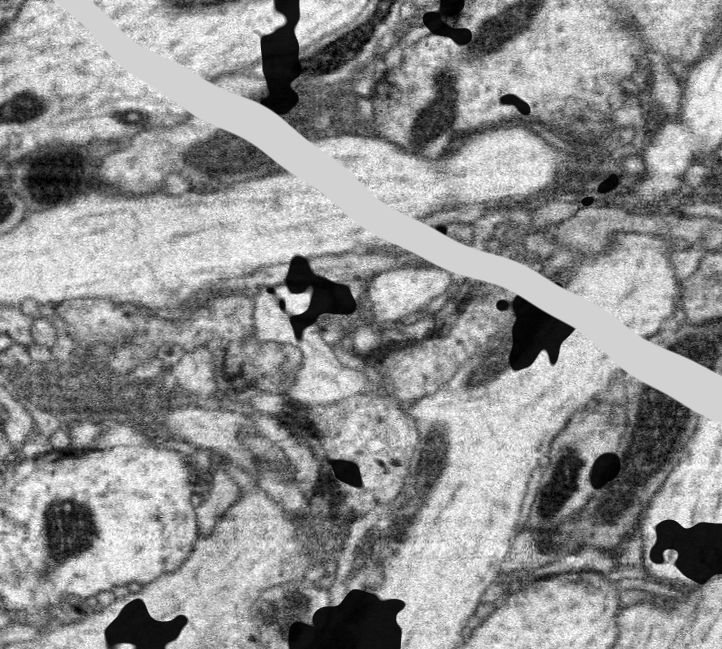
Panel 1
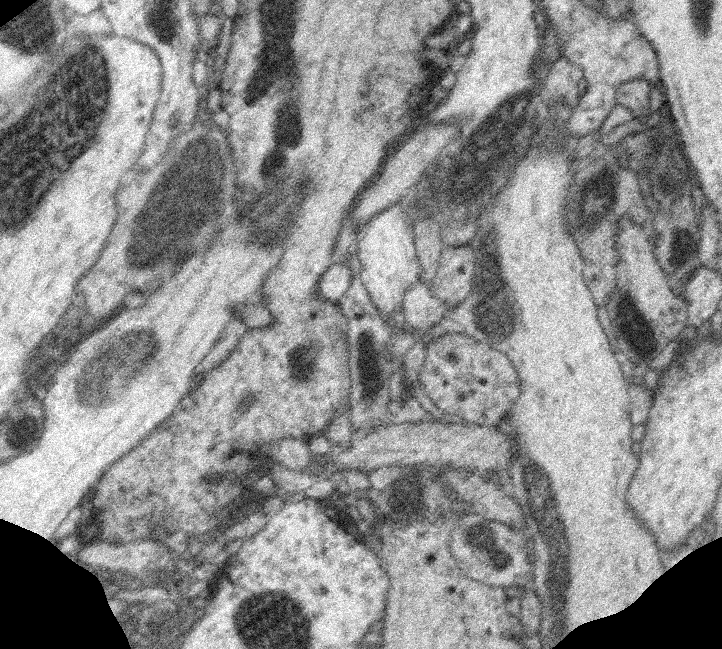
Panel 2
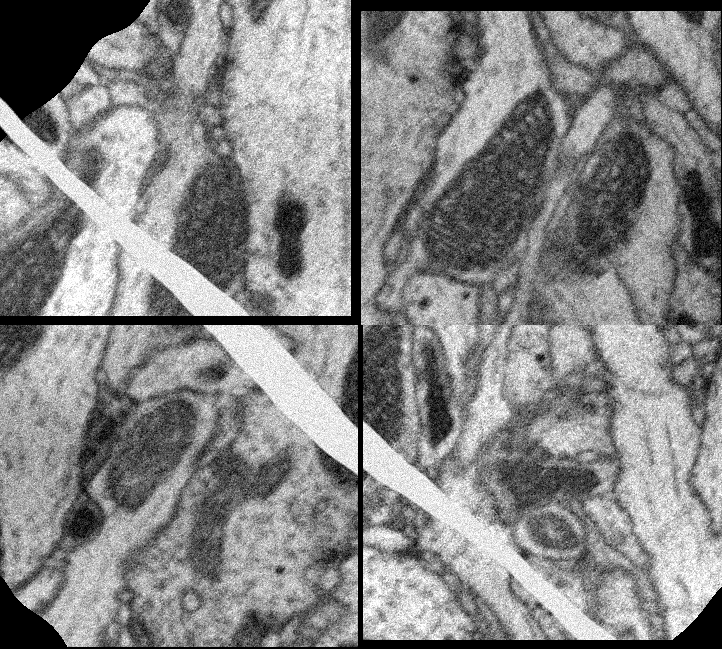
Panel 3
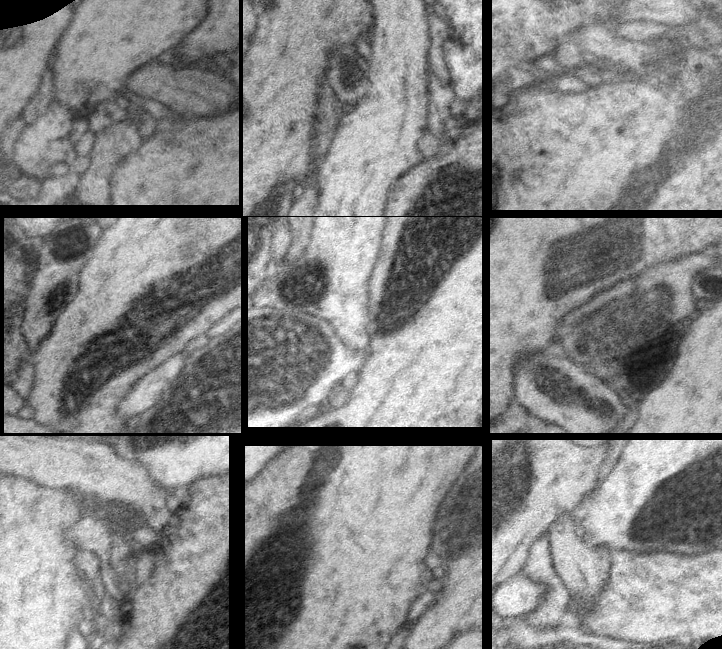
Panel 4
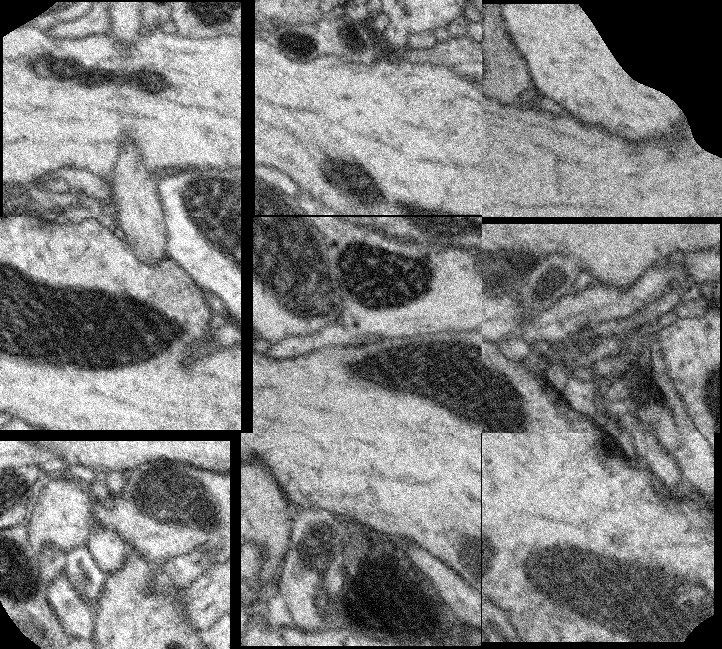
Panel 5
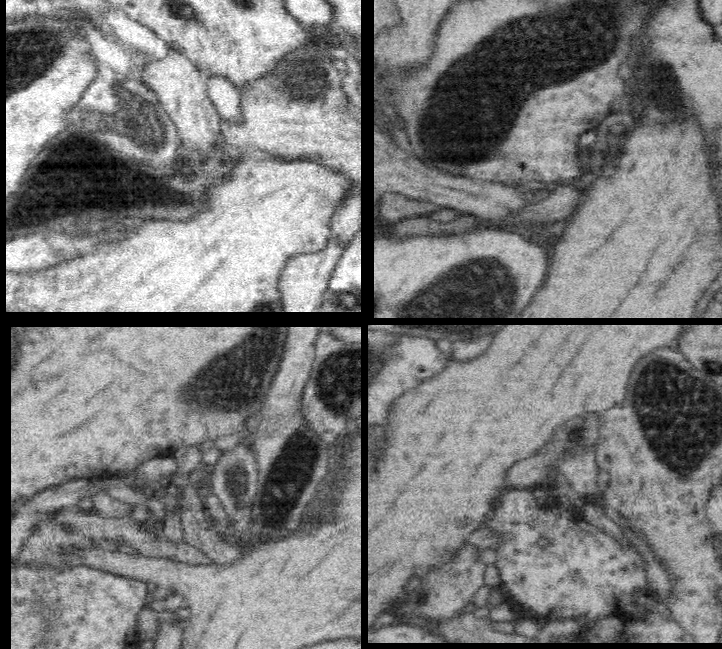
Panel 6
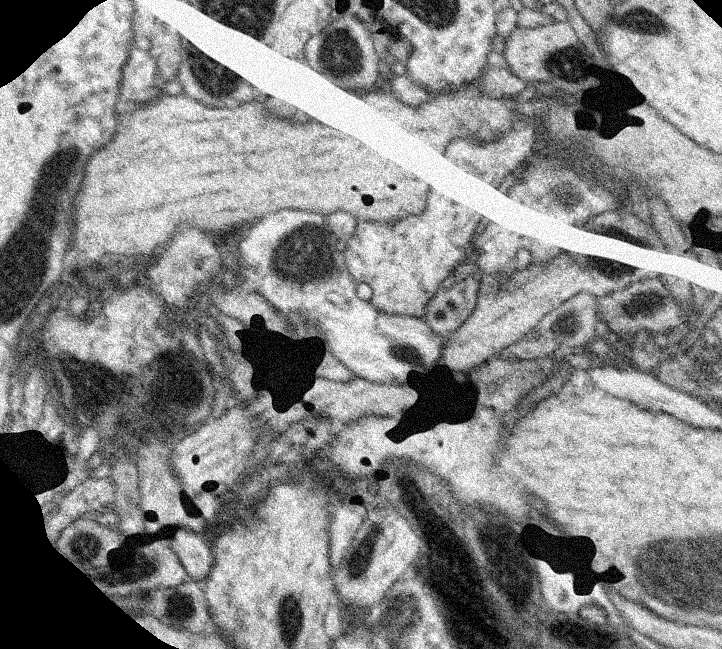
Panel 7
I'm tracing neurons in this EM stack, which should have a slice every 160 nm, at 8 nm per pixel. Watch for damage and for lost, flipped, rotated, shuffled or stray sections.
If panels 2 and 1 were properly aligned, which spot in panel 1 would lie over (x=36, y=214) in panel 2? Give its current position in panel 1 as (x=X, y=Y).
(x=168, y=32)

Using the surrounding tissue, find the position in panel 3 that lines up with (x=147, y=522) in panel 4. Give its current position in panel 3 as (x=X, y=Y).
(x=491, y=56)

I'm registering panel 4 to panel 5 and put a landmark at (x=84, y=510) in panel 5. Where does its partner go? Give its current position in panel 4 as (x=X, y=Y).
(x=448, y=613)

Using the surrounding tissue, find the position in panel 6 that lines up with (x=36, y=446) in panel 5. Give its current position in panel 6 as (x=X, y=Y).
(x=417, y=11)

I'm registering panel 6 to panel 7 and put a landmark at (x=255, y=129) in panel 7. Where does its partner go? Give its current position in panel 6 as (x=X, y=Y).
(x=588, y=365)

